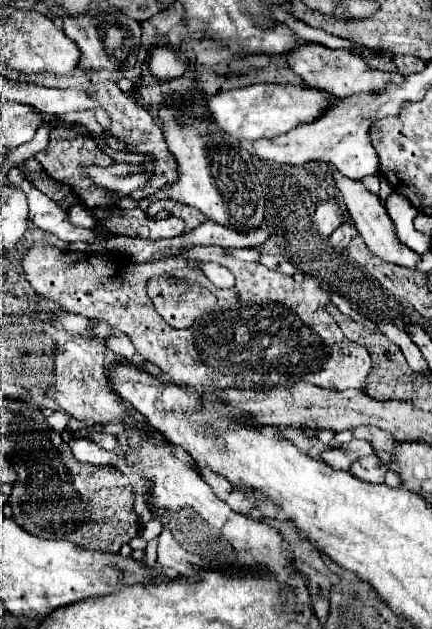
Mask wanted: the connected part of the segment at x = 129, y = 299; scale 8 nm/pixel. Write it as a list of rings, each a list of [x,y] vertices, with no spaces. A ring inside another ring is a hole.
[[[32,244],[30,252],[22,260],[22,266],[26,270],[26,280],[40,296],[58,302],[68,312],[80,312],[82,316],[88,316],[92,320],[98,318],[122,330],[132,340],[136,350],[144,356],[144,360],[160,366],[164,378],[174,384],[186,384],[186,386],[214,384],[218,388],[228,388],[228,386],[268,388],[268,384],[292,384],[292,380],[304,380],[320,388],[348,390],[348,388],[362,388],[364,378],[370,372],[370,356],[366,348],[356,342],[350,342],[342,334],[336,320],[324,308],[330,302],[328,294],[314,280],[306,278],[304,282],[298,284],[290,276],[278,274],[262,266],[260,262],[248,264],[238,258],[232,258],[220,246],[192,246],[178,256],[168,256],[168,258],[138,264],[118,252],[70,252],[70,250],[58,250],[50,244]],[[196,262],[218,262],[226,266],[236,276],[236,284],[230,290],[216,288],[204,276],[204,272],[194,266]],[[154,274],[166,274],[172,278],[180,278],[182,282],[208,288],[218,298],[214,310],[204,312],[186,330],[170,328],[156,312],[152,300],[146,298],[146,282]]]

